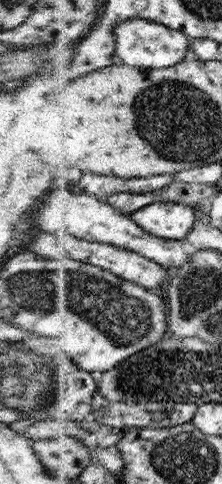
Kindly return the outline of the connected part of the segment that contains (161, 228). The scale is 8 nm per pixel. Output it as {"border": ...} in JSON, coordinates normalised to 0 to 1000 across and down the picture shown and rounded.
{"border":[[[698,417],[599,440],[671,481],[743,494],[833,496],[887,461],[874,428],[788,417]]]}

